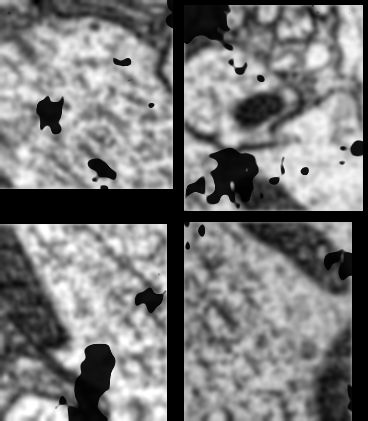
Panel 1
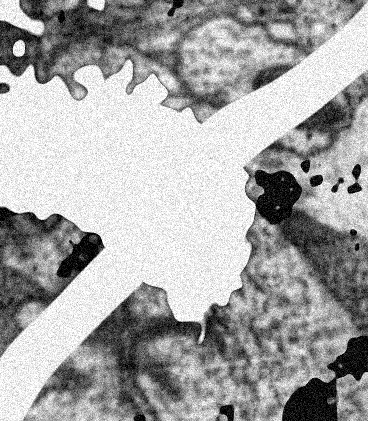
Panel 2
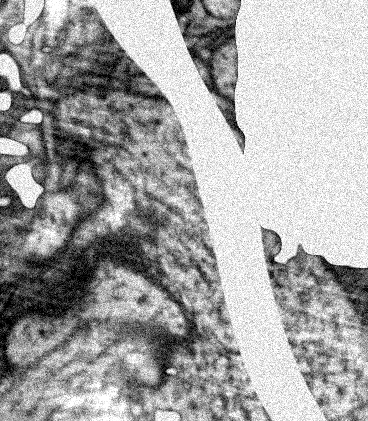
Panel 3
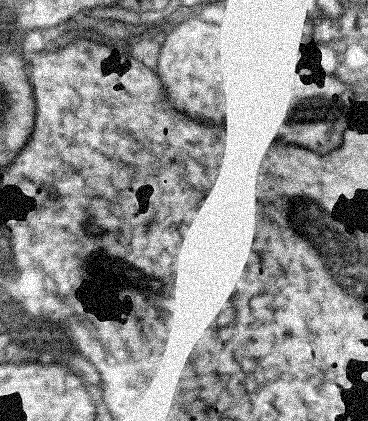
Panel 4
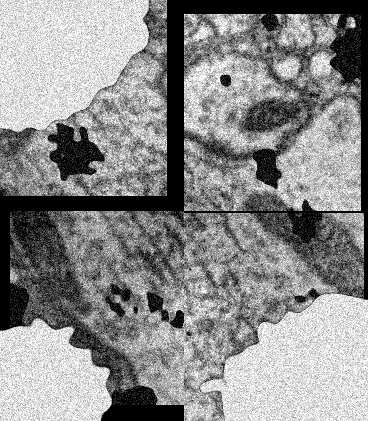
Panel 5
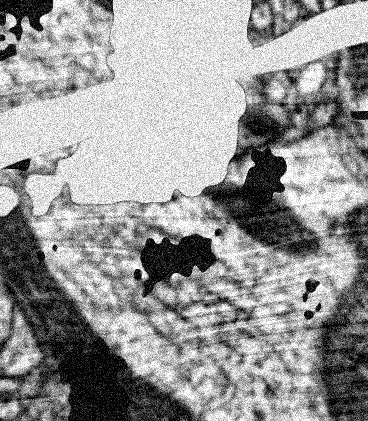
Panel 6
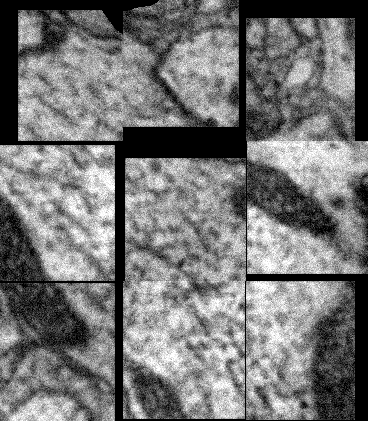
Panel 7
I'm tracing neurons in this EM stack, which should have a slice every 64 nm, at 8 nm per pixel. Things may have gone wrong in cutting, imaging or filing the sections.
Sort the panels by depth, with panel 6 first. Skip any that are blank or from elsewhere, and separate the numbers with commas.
6, 7, 1, 5, 4, 2, 3

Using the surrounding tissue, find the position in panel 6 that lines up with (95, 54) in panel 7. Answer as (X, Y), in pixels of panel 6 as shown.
(68, 16)

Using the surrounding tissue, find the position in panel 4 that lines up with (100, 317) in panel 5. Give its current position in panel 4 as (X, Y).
(56, 320)

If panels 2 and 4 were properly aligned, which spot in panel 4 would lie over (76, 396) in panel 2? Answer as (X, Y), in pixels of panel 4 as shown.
(21, 364)

